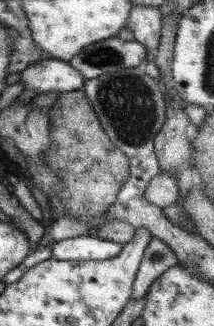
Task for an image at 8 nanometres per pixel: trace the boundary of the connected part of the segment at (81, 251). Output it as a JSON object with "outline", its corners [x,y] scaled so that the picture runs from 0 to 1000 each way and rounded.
{"outline":[[[425,718],[313,730],[238,755],[238,782],[266,798],[509,798],[565,773],[570,748],[481,736]]]}

